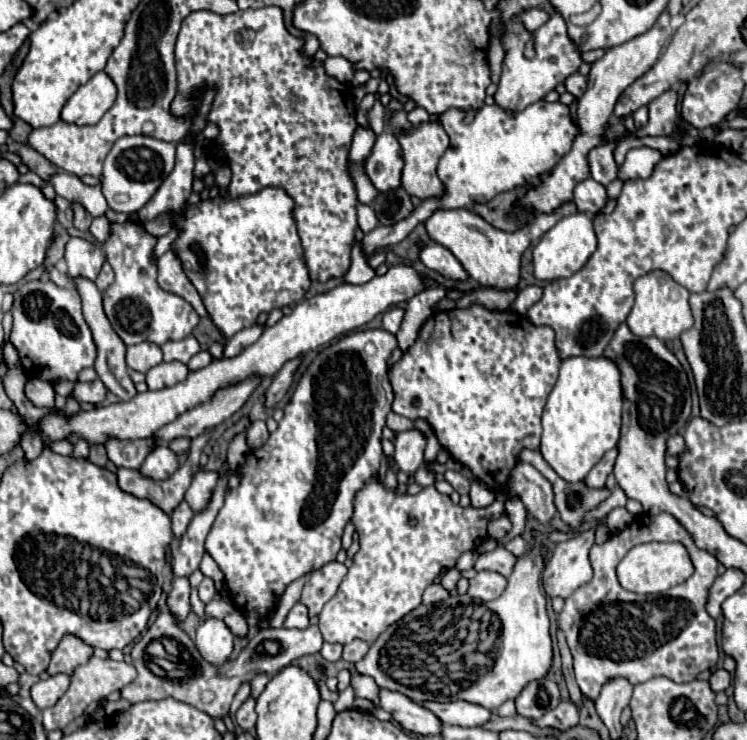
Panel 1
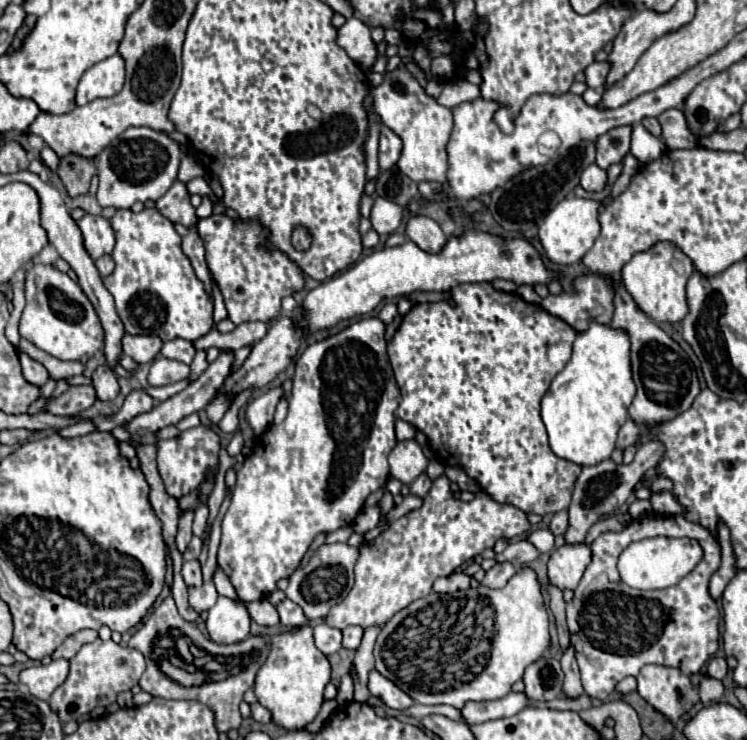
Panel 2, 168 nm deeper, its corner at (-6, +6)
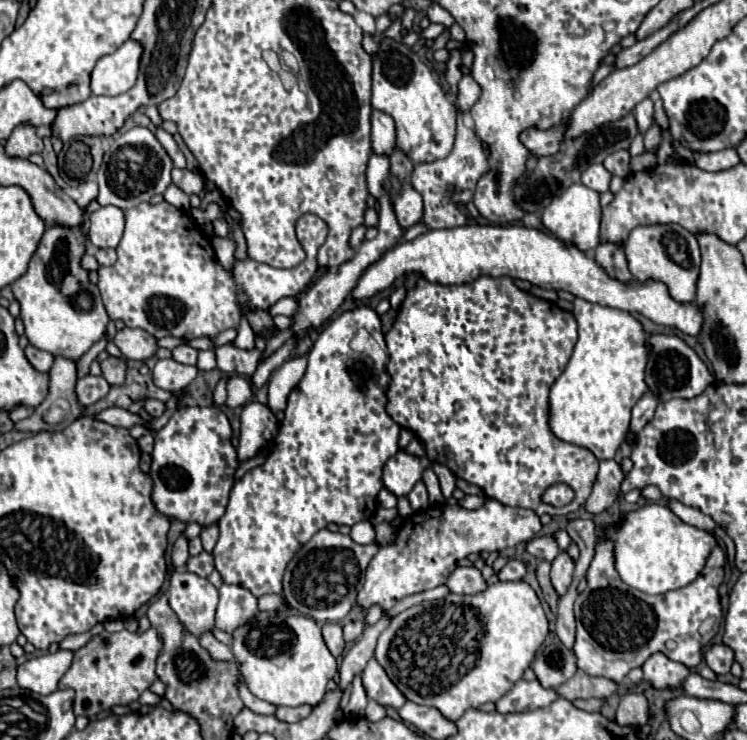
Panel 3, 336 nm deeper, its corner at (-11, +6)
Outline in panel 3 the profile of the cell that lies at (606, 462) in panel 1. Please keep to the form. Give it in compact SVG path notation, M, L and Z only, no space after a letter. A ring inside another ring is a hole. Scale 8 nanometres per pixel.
M647 390L643 394L643 398L639 398L639 402L633 406L633 416L631 416L633 432L639 432L653 418L657 404L659 404L659 398L655 398L655 394L651 394L651 390Z

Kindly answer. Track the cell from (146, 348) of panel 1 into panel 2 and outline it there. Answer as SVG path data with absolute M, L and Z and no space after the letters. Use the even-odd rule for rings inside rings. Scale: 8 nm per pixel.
M126 334L124 340L122 340L122 350L130 358L134 358L138 364L148 364L160 354L162 344L164 342L158 336L132 336L132 334Z

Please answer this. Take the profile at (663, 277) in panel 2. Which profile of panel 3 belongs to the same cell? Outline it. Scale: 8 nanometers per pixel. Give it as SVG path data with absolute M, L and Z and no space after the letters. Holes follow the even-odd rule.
M637 226L635 230L631 230L625 242L625 254L629 260L629 270L637 280L661 280L669 286L669 294L677 302L695 300L701 256L697 238L683 226Z

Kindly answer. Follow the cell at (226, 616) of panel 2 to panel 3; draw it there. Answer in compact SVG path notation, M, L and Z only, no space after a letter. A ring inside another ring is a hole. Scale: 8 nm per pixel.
M223 584L219 588L215 628L231 634L237 626L253 618L255 612L257 612L257 598L245 586Z

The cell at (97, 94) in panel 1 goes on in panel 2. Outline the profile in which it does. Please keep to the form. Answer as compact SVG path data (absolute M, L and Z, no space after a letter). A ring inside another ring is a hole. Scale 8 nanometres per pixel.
M114 54L84 72L76 90L76 104L84 106L96 98L110 98L124 86L124 60Z

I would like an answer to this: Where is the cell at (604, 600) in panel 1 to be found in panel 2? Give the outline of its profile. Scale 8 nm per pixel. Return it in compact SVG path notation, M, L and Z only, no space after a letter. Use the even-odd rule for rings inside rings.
M682 514L638 518L622 532L606 532L592 542L592 564L586 568L572 602L566 606L582 686L590 698L606 700L622 678L638 676L646 664L678 668L686 676L702 670L716 654L720 638L720 610L708 594L708 580L718 570L720 558L722 550L712 532L696 522L686 522ZM654 536L688 536L698 540L704 550L702 568L694 568L674 588L650 592L628 588L616 570L618 556L628 544Z

